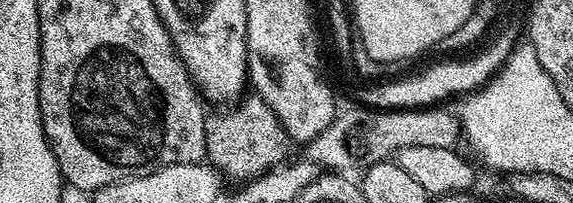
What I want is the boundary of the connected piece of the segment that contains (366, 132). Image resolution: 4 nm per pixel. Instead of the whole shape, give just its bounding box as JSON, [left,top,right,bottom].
[303,105,462,173]

